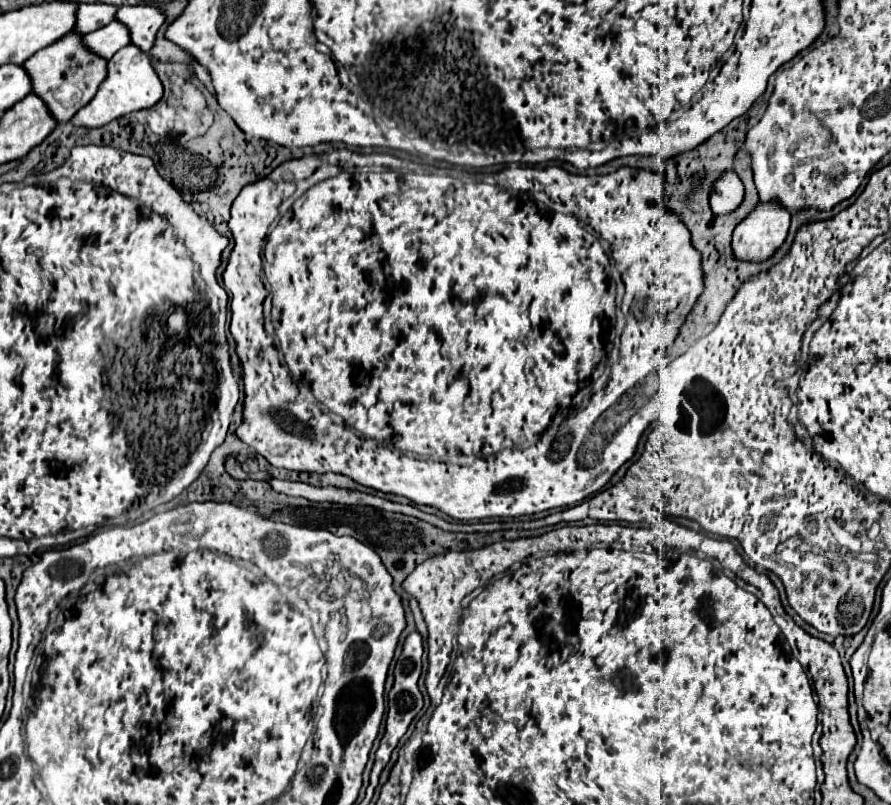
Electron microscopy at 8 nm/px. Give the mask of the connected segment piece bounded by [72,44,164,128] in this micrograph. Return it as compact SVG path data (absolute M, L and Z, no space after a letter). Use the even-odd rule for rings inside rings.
M128 44L126 48L122 48L118 54L110 58L106 84L102 84L102 88L98 88L98 96L94 96L94 100L90 100L90 104L86 104L86 108L82 108L82 112L78 112L78 116L72 118L72 124L84 128L100 128L130 112L152 108L156 102L160 102L162 94L164 94L164 86L152 66L150 56L142 52L138 46Z

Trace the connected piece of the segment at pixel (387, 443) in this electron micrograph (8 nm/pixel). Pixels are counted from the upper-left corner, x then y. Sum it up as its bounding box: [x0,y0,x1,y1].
[222,148,704,522]

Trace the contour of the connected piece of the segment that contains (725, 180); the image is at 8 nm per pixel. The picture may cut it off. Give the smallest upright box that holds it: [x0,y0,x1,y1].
[710,170,744,214]

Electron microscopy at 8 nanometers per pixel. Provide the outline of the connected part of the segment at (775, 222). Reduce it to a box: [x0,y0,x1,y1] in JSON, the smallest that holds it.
[732,200,790,260]

